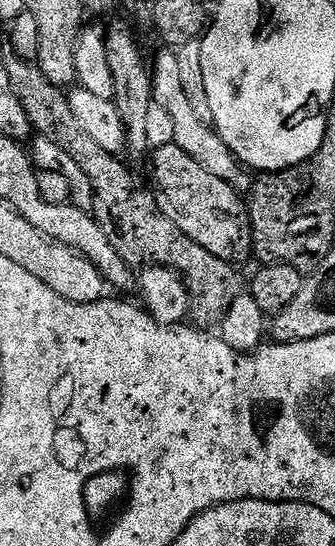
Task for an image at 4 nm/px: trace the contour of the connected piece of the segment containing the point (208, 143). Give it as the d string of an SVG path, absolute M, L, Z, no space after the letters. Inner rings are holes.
M161 48L161 53L156 58L151 58L150 72L152 74L152 99L157 110L160 109L168 116L168 125L172 128L171 144L182 147L194 163L202 163L210 175L214 175L219 181L236 183L242 172L242 166L237 161L236 156L226 147L226 143L215 128L207 120L200 118L194 112L194 107L190 107L190 99L186 96L186 91L182 91L182 79L178 68L178 59L171 48Z

